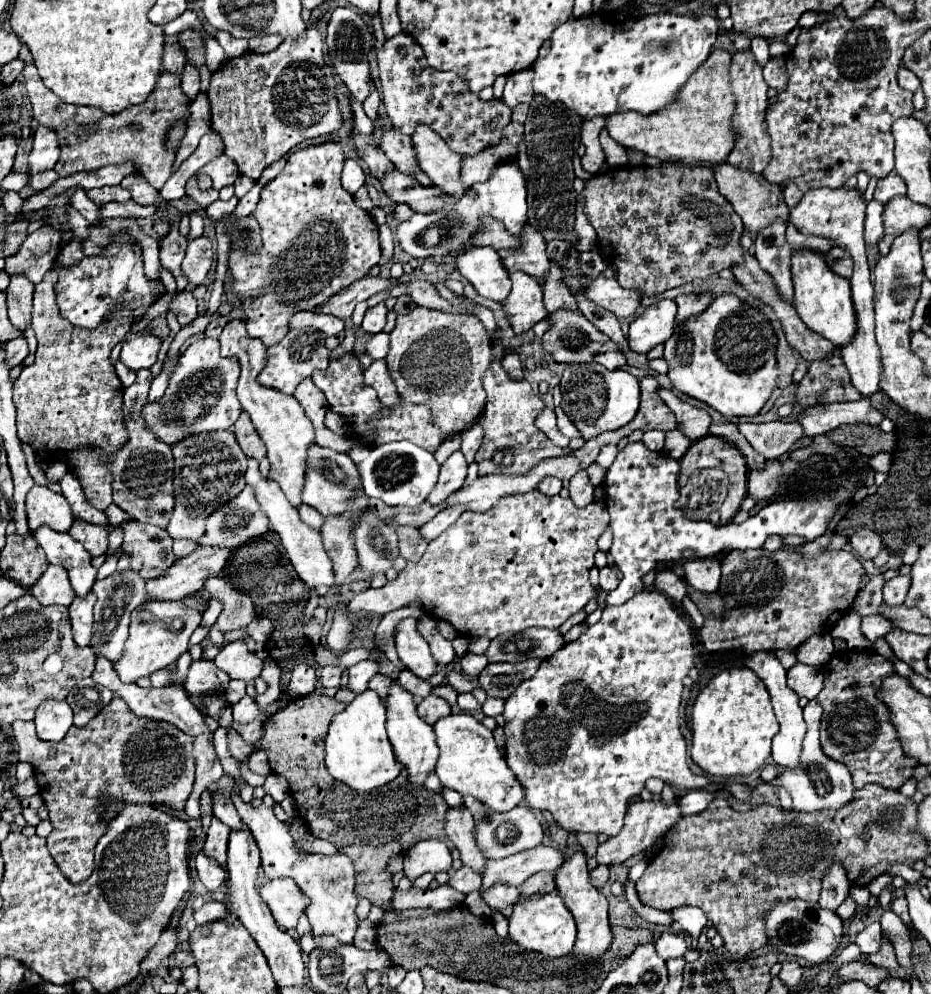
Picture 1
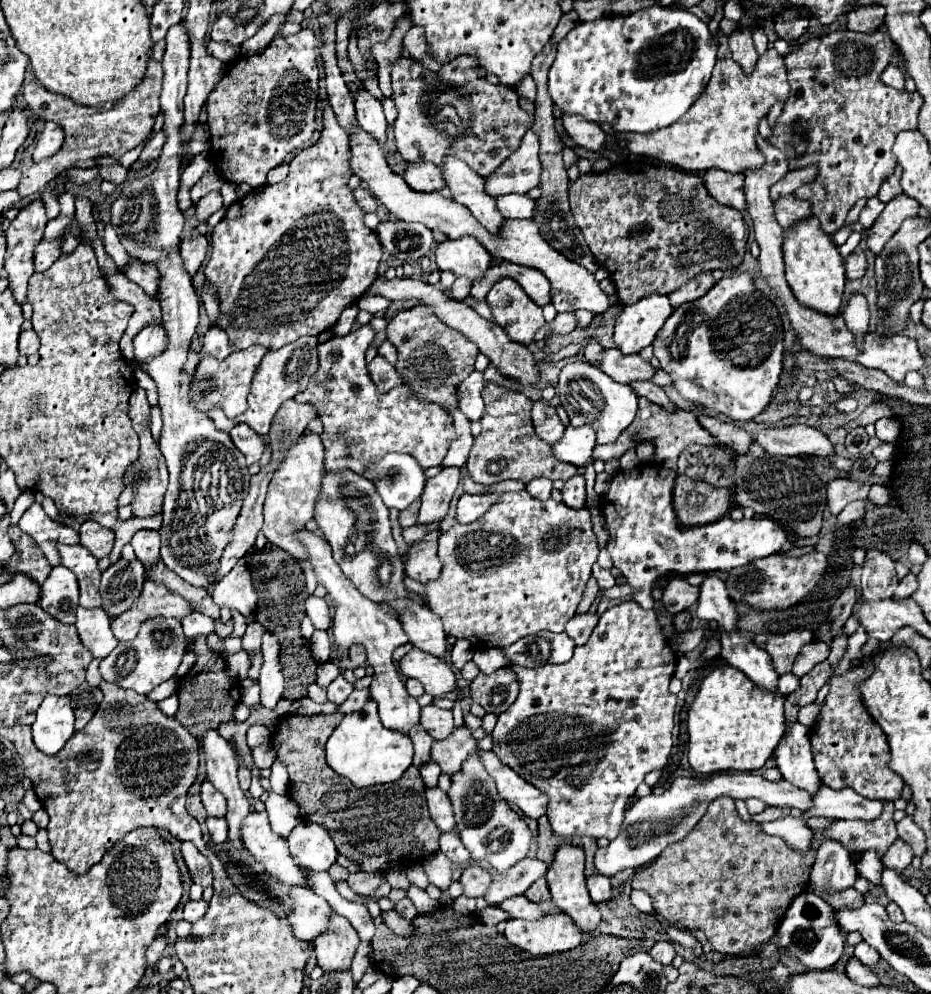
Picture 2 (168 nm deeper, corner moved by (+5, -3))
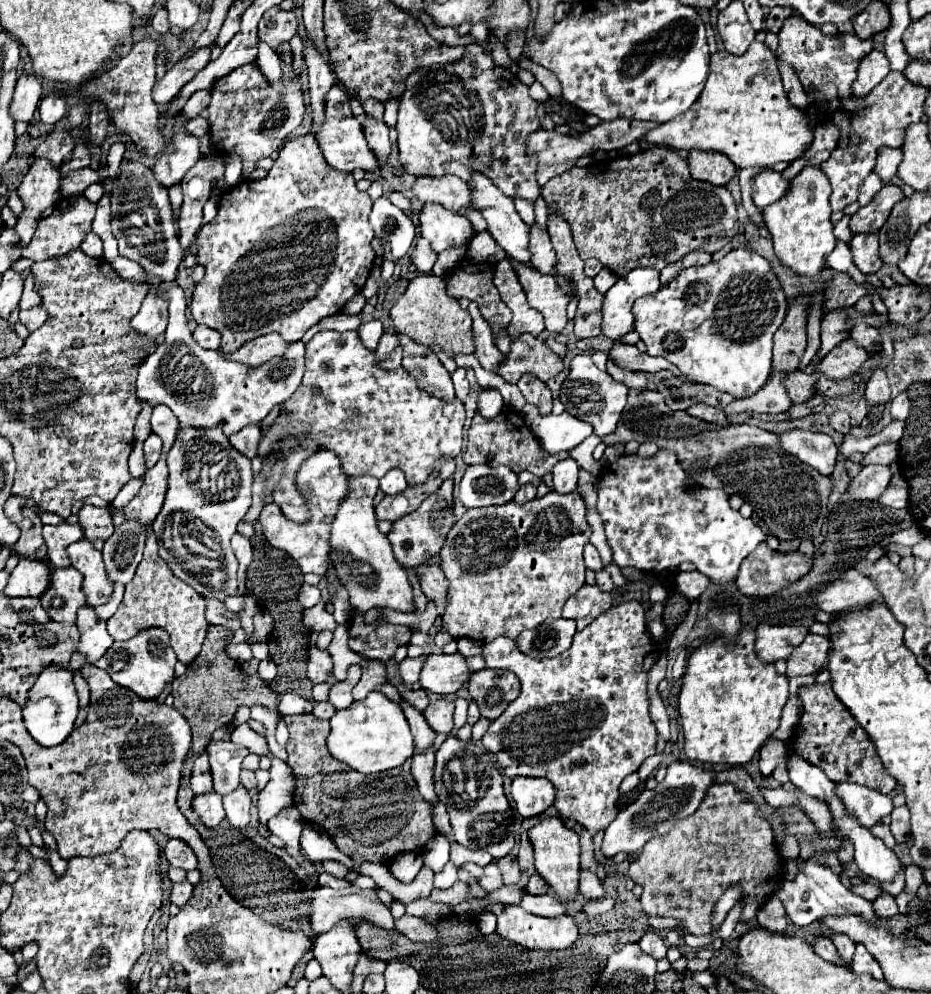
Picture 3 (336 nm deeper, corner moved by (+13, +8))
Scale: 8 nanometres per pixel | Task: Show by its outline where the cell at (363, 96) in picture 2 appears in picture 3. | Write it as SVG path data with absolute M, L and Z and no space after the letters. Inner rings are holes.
M366 115L366 123L364 123L364 135L368 141L368 147L374 151L374 155L378 157L380 163L386 161L386 157L390 155L390 139L388 139L388 125L382 119L374 119Z

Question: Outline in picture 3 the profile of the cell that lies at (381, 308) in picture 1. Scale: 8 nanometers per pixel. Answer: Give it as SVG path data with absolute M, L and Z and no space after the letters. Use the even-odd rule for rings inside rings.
M320 331L306 343L306 371L302 385L282 405L282 409L290 411L292 417L280 417L272 423L268 435L260 439L258 455L266 457L268 453L278 451L282 457L286 457L286 471L272 497L282 513L296 523L306 521L310 515L304 507L300 491L294 485L294 473L298 471L300 463L320 445L336 453L346 475L372 475L380 479L392 467L400 467L406 473L408 485L424 483L430 473L438 473L436 461L440 455L456 457L462 449L462 429L466 419L464 405L458 399L446 403L420 391L416 381L402 367L396 371L378 369L374 363L374 353L362 345L356 331Z

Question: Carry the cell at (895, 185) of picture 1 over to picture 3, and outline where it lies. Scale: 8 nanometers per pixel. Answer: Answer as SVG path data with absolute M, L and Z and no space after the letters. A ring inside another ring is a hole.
M892 147L878 149L878 159L876 159L874 173L882 179L884 185L892 181L892 177L896 173L900 161L902 161L902 151L900 149L892 149Z

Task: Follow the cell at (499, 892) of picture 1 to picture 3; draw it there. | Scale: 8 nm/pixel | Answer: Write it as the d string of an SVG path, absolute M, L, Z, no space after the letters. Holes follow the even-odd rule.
M524 893L520 907L532 915L542 915L542 917L560 917L566 913L566 905L552 897L552 895L530 895Z

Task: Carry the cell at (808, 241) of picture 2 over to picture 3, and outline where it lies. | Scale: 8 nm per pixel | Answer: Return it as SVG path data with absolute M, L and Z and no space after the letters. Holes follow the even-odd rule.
M820 167L802 169L790 183L786 197L768 205L764 213L766 227L774 239L774 253L782 265L792 269L802 277L816 277L822 269L826 269L826 257L836 247L836 237L832 233L830 223L830 183L826 175L822 175Z

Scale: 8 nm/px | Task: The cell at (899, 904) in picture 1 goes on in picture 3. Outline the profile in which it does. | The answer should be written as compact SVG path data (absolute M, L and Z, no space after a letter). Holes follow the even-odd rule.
M884 891L884 893L874 901L874 911L876 911L880 917L892 917L894 913L898 913L896 897Z

